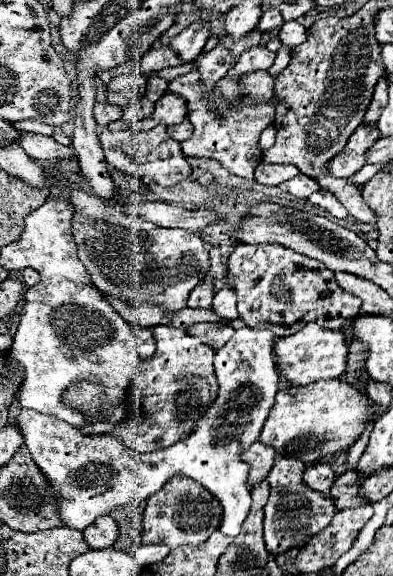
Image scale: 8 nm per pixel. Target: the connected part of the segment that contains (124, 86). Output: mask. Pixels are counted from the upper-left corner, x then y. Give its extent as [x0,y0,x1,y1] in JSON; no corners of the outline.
[107,75,147,107]

